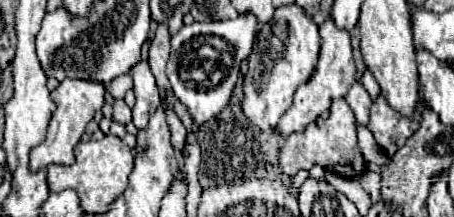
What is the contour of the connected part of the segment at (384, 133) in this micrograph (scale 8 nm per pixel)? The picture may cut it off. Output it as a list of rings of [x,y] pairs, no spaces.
[[[383,94],[377,96],[371,106],[371,120],[367,126],[373,132],[375,142],[387,156],[393,156],[407,142],[407,138],[411,138],[419,130],[423,110],[425,104],[417,102],[413,114],[407,118],[403,114],[397,114],[397,110],[393,110],[389,102],[385,102]]]

